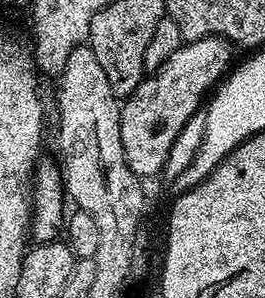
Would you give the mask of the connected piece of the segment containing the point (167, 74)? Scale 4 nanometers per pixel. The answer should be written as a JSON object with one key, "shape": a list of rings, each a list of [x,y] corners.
{"shape":[[[204,37],[184,42],[179,51],[175,51],[175,55],[169,56],[167,63],[163,63],[163,67],[146,75],[133,94],[124,98],[121,106],[121,138],[125,158],[136,177],[148,179],[164,170],[169,148],[175,143],[179,131],[187,119],[199,112],[210,90],[228,74],[225,72],[229,64],[230,69],[234,64],[233,52],[234,46],[224,37]]]}

